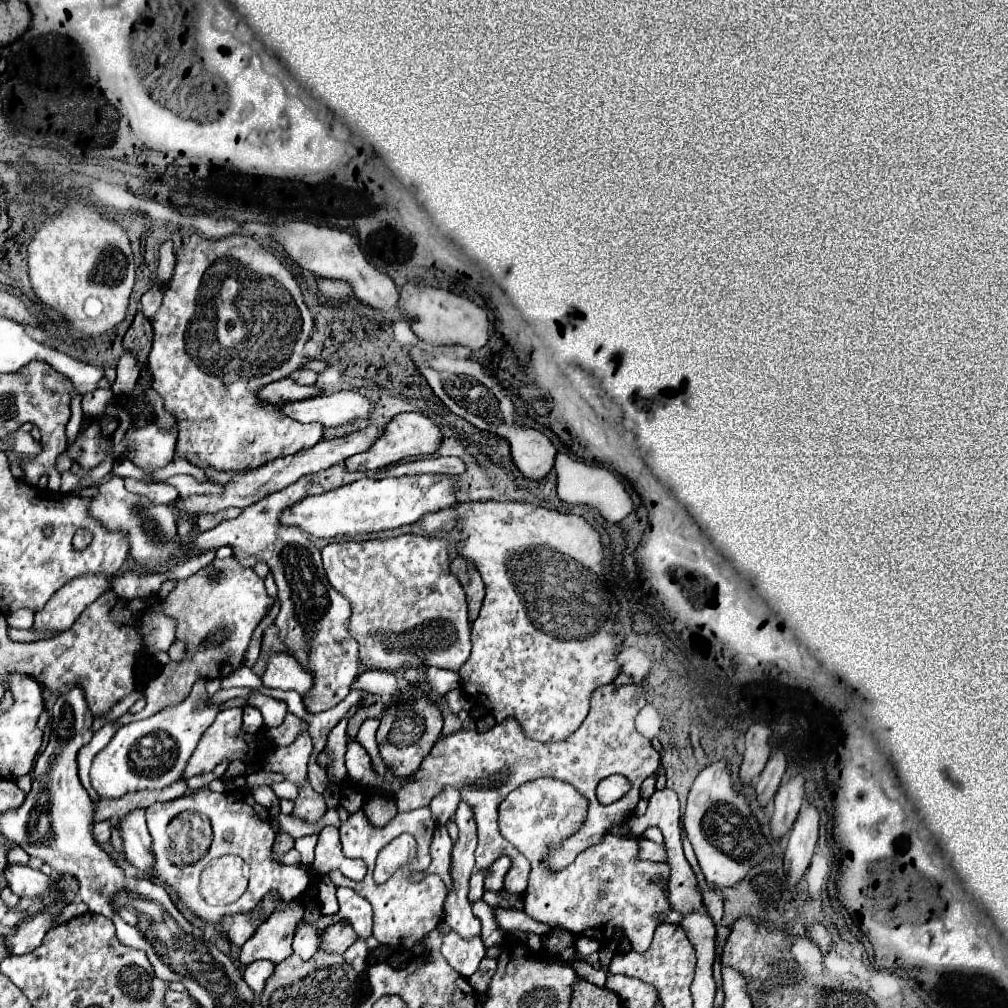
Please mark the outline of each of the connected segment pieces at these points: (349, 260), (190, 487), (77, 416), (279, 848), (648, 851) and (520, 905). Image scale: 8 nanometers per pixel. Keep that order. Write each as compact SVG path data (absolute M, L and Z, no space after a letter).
M284 222L274 226L272 238L284 246L286 254L304 270L324 278L350 278L358 286L358 298L368 306L382 306L382 310L394 310L394 294L398 294L392 278L380 274L360 252L356 240L340 230L314 226L310 222Z
M172 476L168 480L164 480L164 484L170 484L178 490L180 496L192 496L192 494L214 494L214 492L222 492L222 488L218 484L210 484L210 482L196 482L192 476Z
M79 394L72 395L72 400L70 405L71 416L66 426L66 435L69 444L72 444L72 442L74 442L78 430L80 430L82 416L83 416L81 400L82 397Z
M278 832L276 842L274 842L274 846L272 846L272 856L274 856L274 854L284 854L284 852L292 850L294 843L295 840L286 834L286 832Z
M648 838L638 840L638 860L650 860L650 862L666 862L666 848L650 842Z
M486 892L482 898L488 906L492 908L504 908L504 910L524 910L524 902L520 900L520 896L514 894L506 894L506 892Z

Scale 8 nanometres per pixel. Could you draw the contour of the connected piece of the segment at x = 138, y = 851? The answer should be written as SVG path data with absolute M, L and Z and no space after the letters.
M134 810L132 814L124 816L116 824L122 832L124 840L124 854L130 864L134 864L138 870L152 876L154 870L154 852L152 852L152 838L146 828L144 810Z

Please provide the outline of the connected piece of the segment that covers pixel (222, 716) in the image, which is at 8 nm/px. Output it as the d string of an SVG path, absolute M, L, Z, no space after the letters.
M226 708L216 716L212 726L200 738L184 774L186 774L186 778L192 778L200 772L210 772L224 760L244 760L248 766L262 762L262 758L260 758L262 752L270 752L270 750L274 750L274 746L278 748L278 746L292 744L296 740L296 736L304 732L304 726L306 726L304 720L300 720L298 716L288 712L284 722L278 728L266 728L264 734L248 734L242 730L242 708Z

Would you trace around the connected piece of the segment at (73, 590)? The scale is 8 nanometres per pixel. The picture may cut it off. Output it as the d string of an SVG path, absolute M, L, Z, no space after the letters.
M90 574L82 578L74 578L64 588L60 588L48 604L36 612L34 630L40 632L64 632L68 630L78 616L100 596L104 590L110 588L110 582L102 574Z

